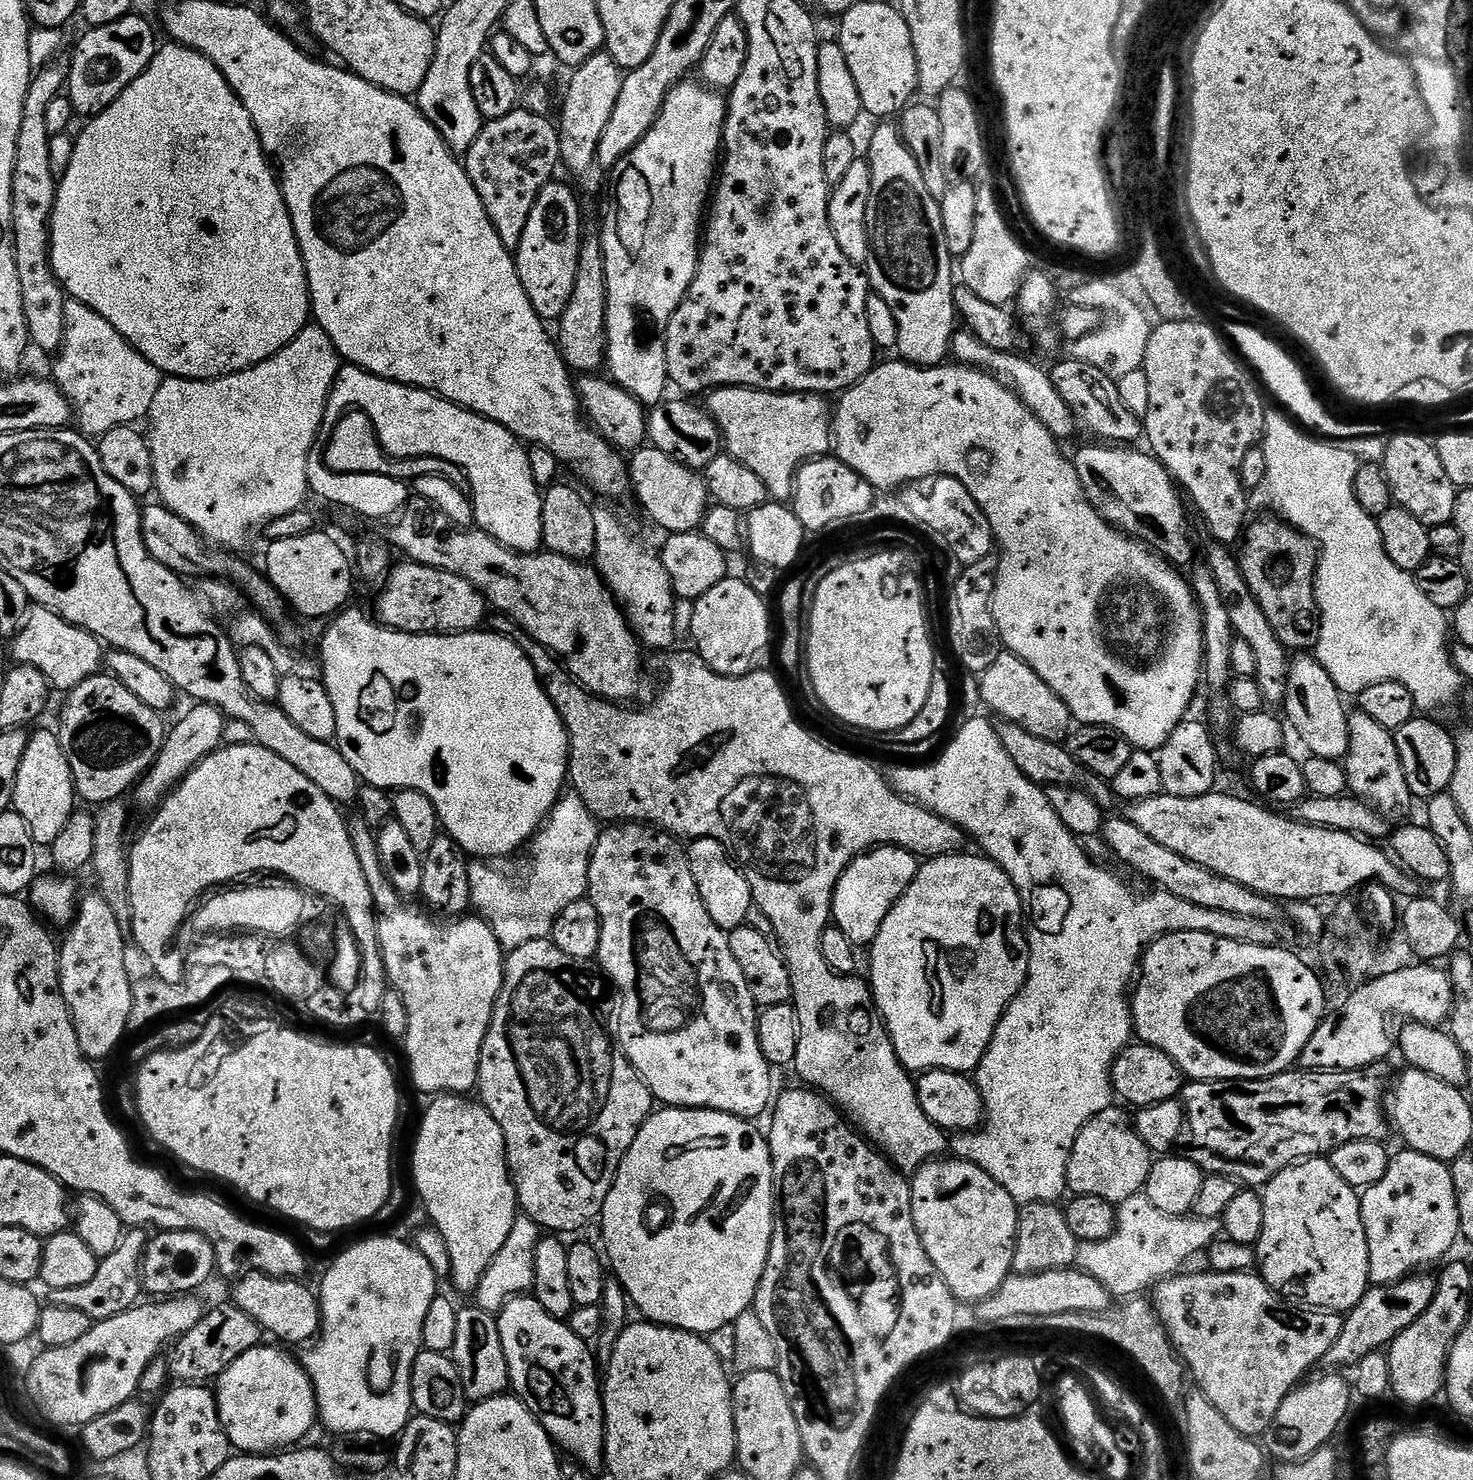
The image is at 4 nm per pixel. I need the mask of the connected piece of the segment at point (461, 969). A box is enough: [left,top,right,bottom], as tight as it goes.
[346,815,505,1094]

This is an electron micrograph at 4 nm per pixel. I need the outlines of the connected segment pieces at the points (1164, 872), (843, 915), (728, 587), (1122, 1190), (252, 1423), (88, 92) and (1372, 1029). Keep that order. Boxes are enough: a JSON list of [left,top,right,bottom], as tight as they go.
[[1102,818,1277,921],[832,846,917,946],[691,578,774,676],[1066,1106,1154,1206],[214,1347,318,1454],[66,14,156,118],[1298,962,1452,1072]]

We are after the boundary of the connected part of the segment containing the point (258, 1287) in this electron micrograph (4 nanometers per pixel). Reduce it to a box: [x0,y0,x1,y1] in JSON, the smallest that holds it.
[230,1272,320,1345]

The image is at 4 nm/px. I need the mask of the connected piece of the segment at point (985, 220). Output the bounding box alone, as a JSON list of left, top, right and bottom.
[958,184,1030,305]

